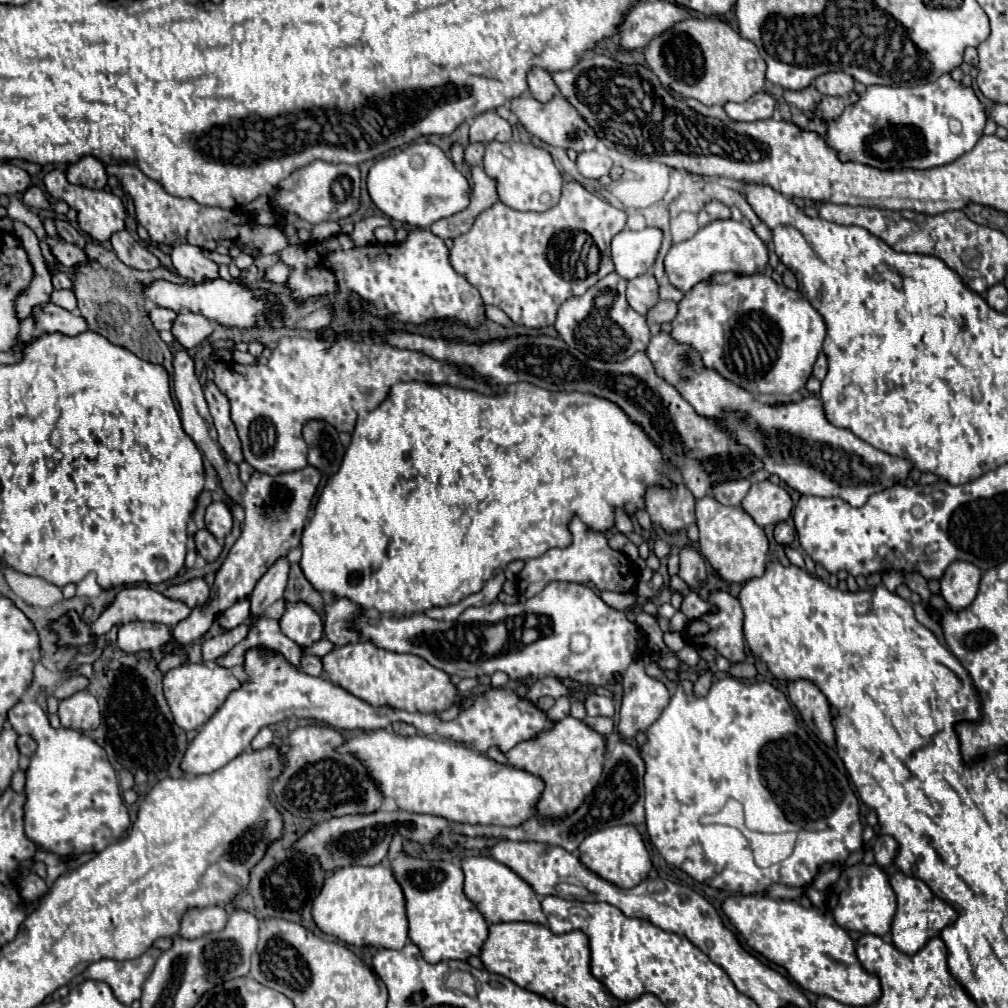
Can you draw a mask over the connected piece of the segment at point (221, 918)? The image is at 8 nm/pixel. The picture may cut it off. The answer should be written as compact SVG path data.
M220 906L188 910L182 918L180 936L186 936L186 940L194 940L198 936L204 936L206 932L220 932L226 926L226 920L228 914Z

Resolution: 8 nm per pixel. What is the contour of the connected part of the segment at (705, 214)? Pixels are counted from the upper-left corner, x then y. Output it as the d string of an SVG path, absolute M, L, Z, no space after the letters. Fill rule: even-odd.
M710 202L704 206L704 210L698 214L698 226L706 226L708 222L714 222L714 220L726 220L730 218L730 208L722 202Z

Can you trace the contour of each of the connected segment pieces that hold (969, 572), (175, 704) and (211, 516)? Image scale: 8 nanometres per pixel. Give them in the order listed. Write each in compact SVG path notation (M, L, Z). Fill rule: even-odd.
M960 560L946 568L940 580L940 592L954 612L964 610L976 598L980 576L982 572L976 564L966 564Z
M182 664L164 674L164 696L168 700L168 706L174 714L174 722L182 730L196 730L206 724L206 720L226 702L228 694L236 690L240 682L232 676L232 672L224 666L208 668L206 664Z
M216 500L206 508L206 528L216 536L216 538L224 538L230 528L232 528L232 514L230 508Z

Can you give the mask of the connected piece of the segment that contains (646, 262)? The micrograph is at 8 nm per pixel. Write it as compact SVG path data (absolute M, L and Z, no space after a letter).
M644 228L638 232L622 230L612 240L612 262L616 272L632 280L640 274L646 274L654 264L660 250L662 232L658 228Z

